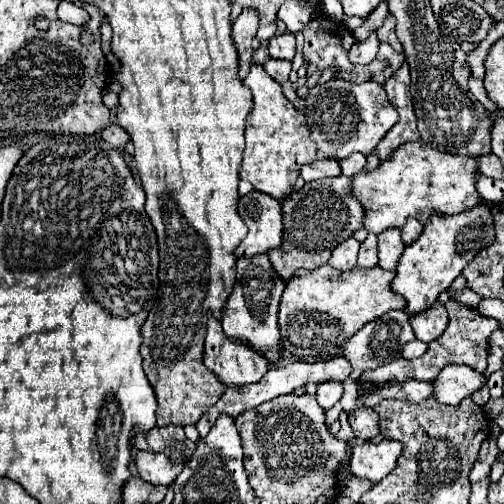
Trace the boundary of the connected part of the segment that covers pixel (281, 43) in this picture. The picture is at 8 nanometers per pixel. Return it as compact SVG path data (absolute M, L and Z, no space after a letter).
M286 32L282 36L274 36L274 38L268 40L270 58L292 60L294 58L294 46L296 46L296 40L294 40L294 34L292 32Z

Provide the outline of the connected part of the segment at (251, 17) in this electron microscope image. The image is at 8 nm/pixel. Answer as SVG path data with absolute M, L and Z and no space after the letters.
M242 10L242 14L238 16L238 20L232 24L232 42L238 50L238 76L240 80L246 78L248 74L248 68L250 68L250 62L252 62L252 38L256 36L256 30L258 30L258 16L256 12L252 10Z

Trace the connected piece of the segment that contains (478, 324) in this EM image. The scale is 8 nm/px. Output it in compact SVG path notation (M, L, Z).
M448 300L446 302L446 310L448 310L448 316L450 316L450 322L448 322L448 328L444 330L444 334L440 338L436 338L434 342L428 344L428 350L426 354L422 354L420 358L416 360L406 360L406 358L400 358L400 360L394 360L392 364L386 364L386 366L380 366L380 368L374 368L374 370L368 370L364 372L356 384L362 388L362 386L370 386L370 388L380 388L380 386L386 386L386 384L404 384L406 380L410 378L418 378L418 380L424 380L424 382L434 382L436 376L442 372L444 366L448 364L466 364L466 366L472 366L474 370L478 372L486 372L486 350L488 350L488 338L490 334L500 328L498 320L494 318L488 318L488 316L482 316L478 312L478 308L472 308L472 306L466 306L458 300Z

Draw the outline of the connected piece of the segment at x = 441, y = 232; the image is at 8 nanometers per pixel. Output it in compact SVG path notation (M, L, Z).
M480 200L474 208L452 214L440 216L432 214L424 224L422 234L414 240L406 252L400 256L400 264L396 268L396 278L392 280L392 290L406 300L406 308L410 314L426 310L432 306L442 290L446 290L456 276L474 260L476 252L488 248L492 238L496 236L494 230L494 210L496 204Z

